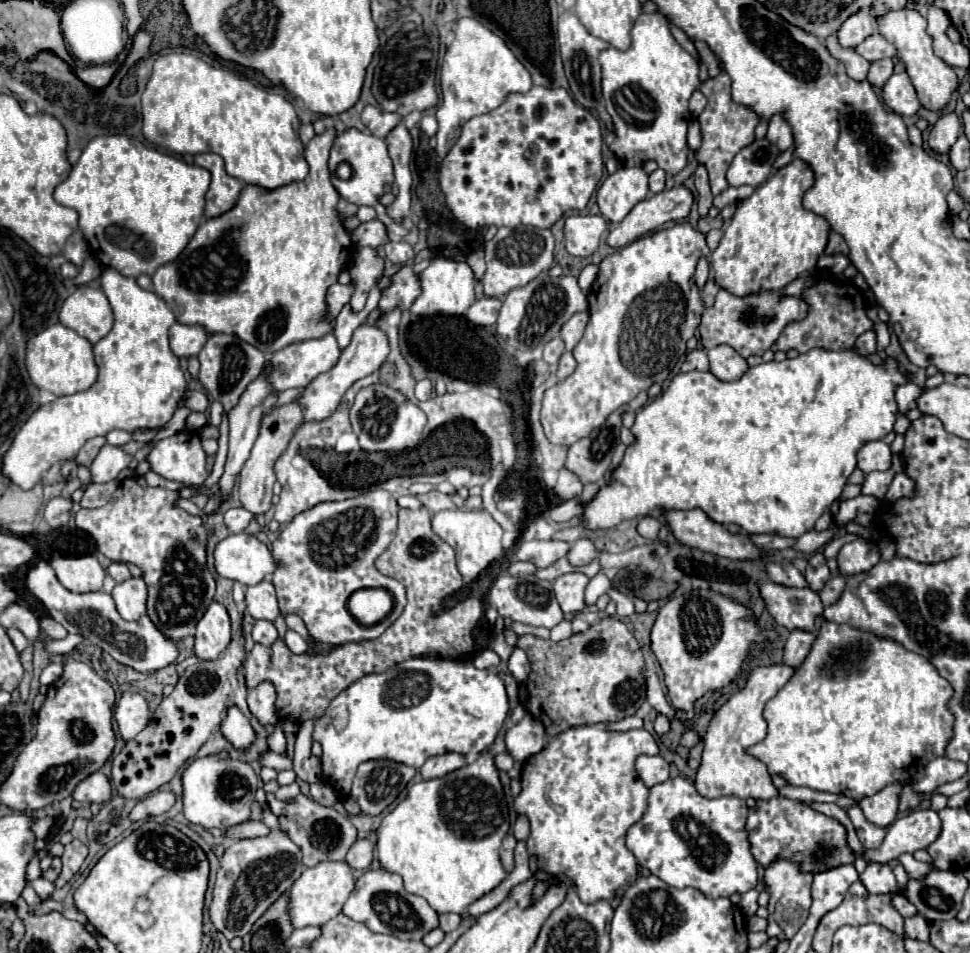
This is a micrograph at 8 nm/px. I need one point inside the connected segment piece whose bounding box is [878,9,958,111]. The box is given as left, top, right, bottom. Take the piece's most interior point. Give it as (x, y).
(935, 82)

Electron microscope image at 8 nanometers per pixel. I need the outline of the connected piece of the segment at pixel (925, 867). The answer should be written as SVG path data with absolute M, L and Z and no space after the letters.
M902 855L898 861L904 865L908 877L910 877L910 879L916 879L916 881L922 881L922 879L928 877L928 873L932 871L932 865L922 863L922 861L916 861L912 855Z

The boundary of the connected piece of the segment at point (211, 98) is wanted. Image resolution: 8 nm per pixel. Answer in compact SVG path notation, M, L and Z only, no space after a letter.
M172 49L159 53L150 81L142 93L142 119L142 133L150 143L180 155L198 155L206 151L218 153L226 163L226 171L244 183L276 189L292 181L302 181L308 175L308 163L302 155L304 145L298 137L300 121L294 105L286 97L276 95L230 69L208 65L194 53Z

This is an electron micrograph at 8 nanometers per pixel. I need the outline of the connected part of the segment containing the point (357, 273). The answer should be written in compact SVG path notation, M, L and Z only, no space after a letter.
M364 247L354 251L352 261L348 265L350 277L356 281L356 291L350 301L350 307L354 313L364 309L368 291L376 285L376 279L382 275L382 269L384 269L384 259L378 249Z

